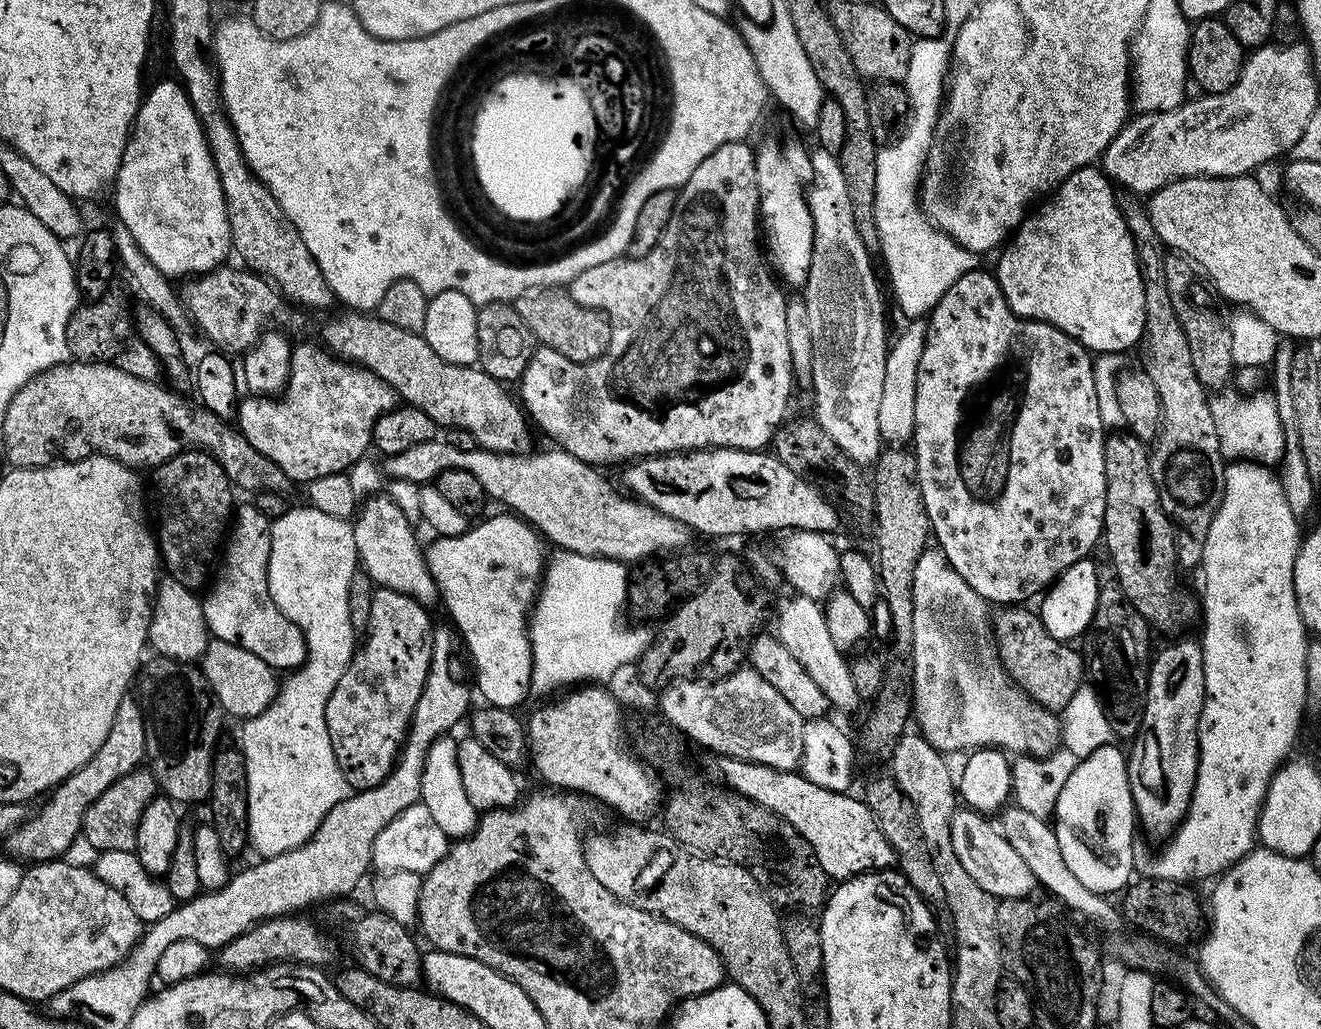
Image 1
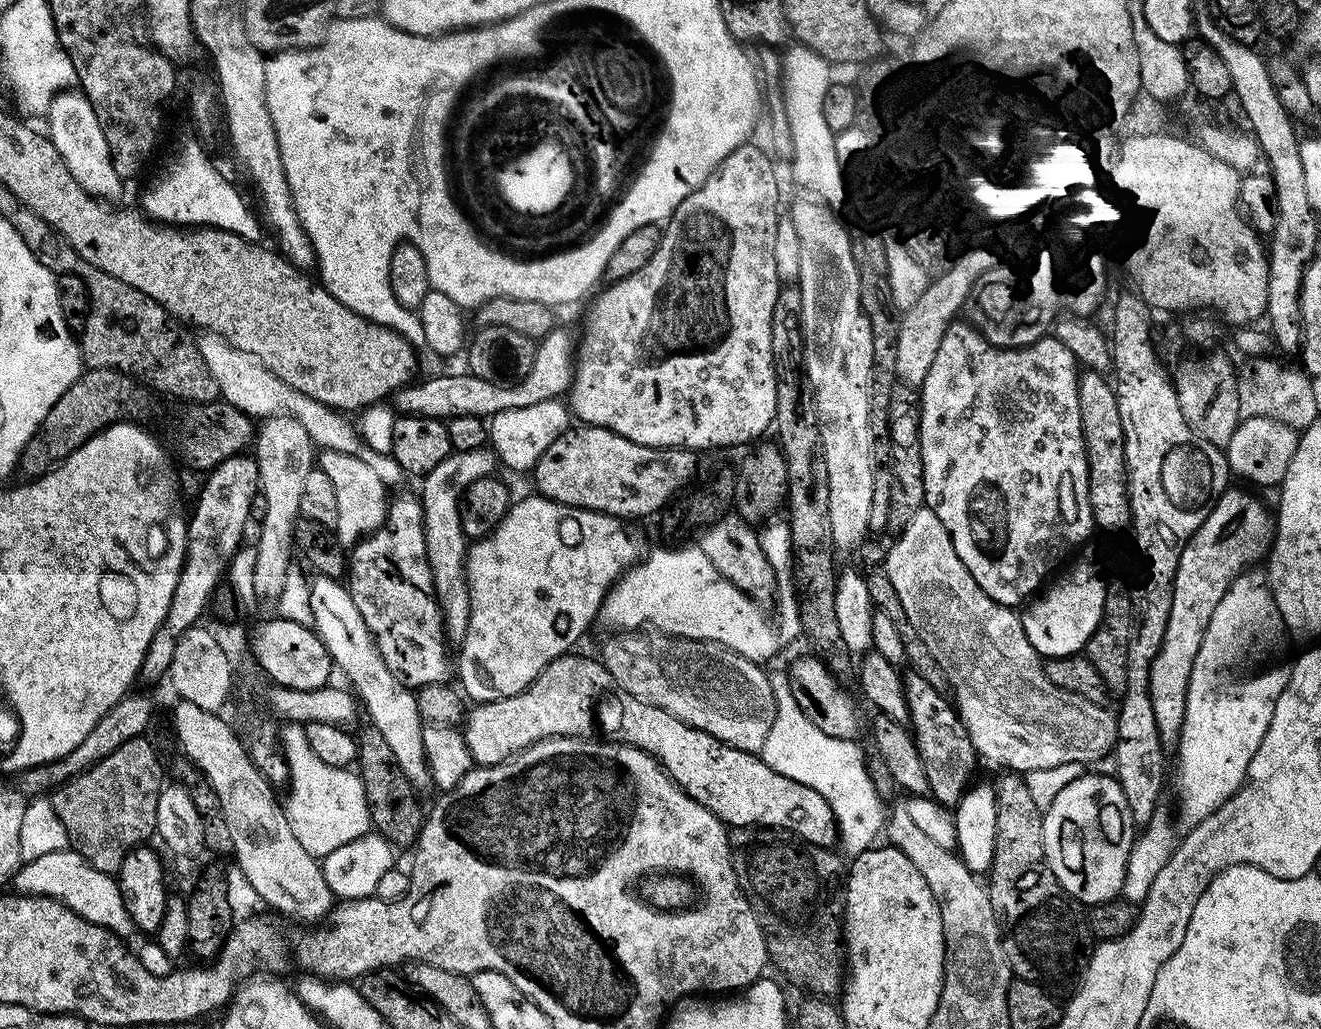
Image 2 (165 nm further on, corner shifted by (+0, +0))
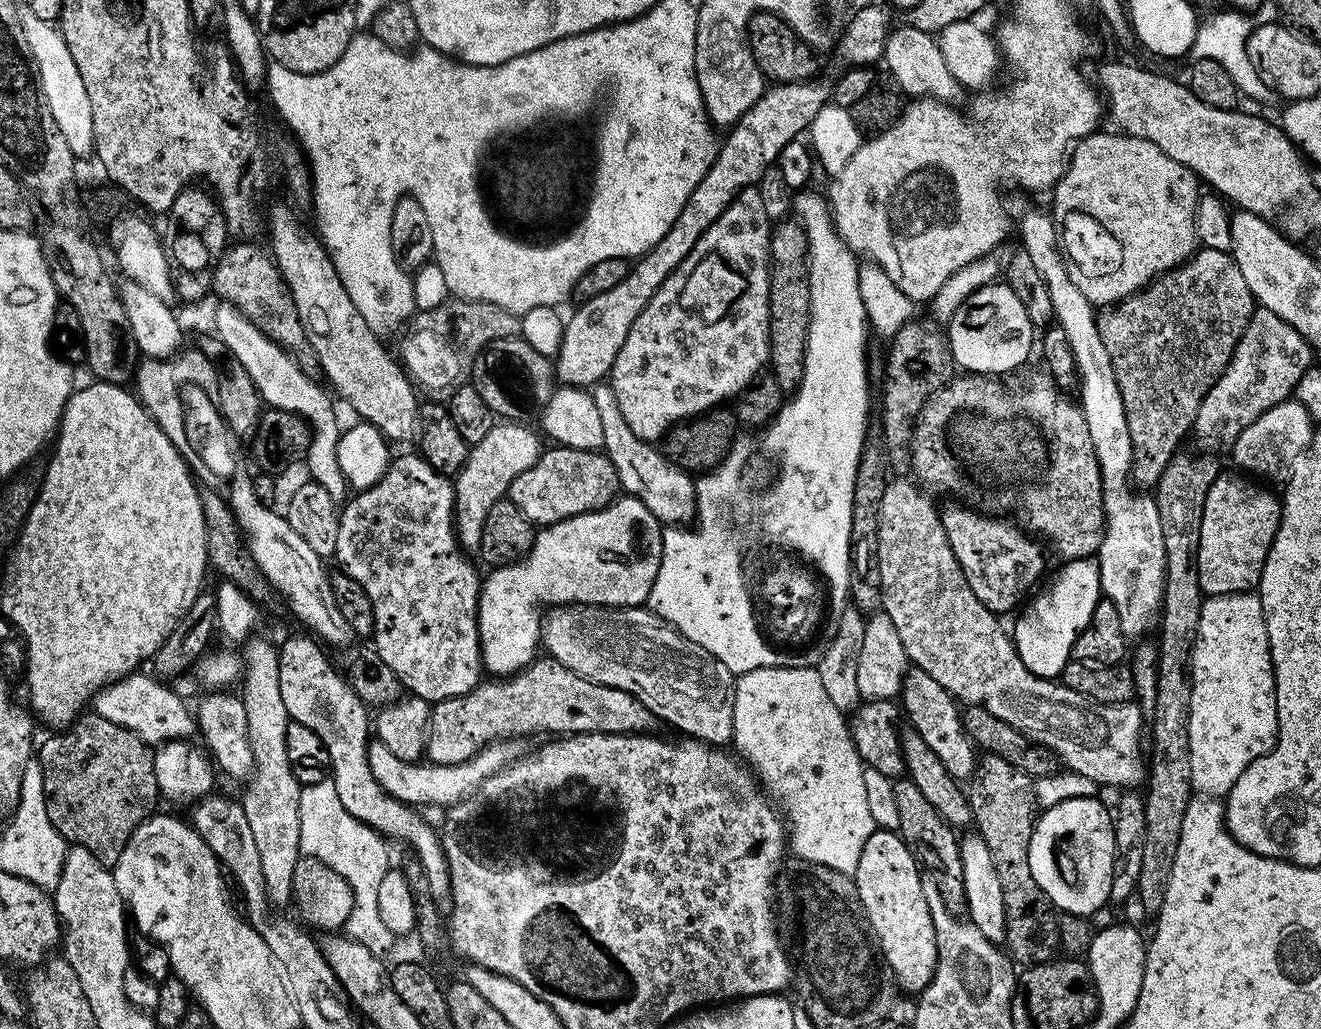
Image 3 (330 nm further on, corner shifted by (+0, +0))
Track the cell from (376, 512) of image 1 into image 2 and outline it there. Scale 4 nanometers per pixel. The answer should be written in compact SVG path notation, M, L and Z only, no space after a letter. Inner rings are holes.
M325 449L319 453L316 462L334 486L338 505L338 522L334 529L336 537L344 549L351 550L358 541L384 525L384 519L388 517L388 489L366 462L348 454Z

